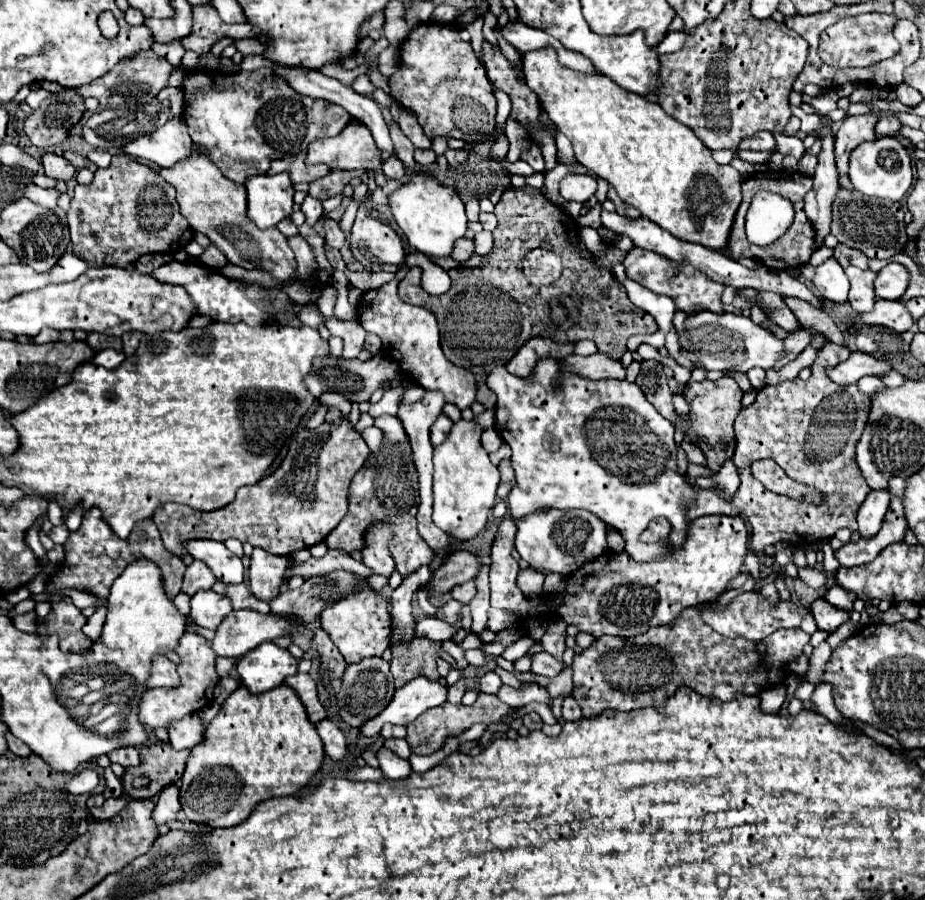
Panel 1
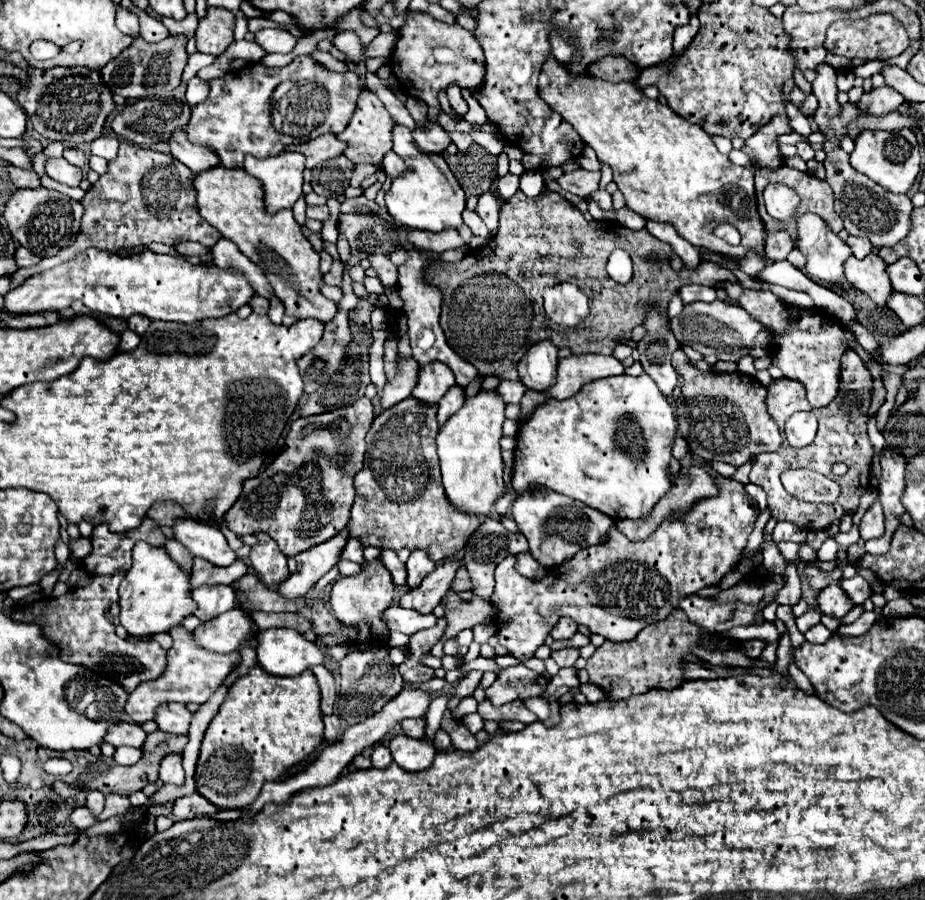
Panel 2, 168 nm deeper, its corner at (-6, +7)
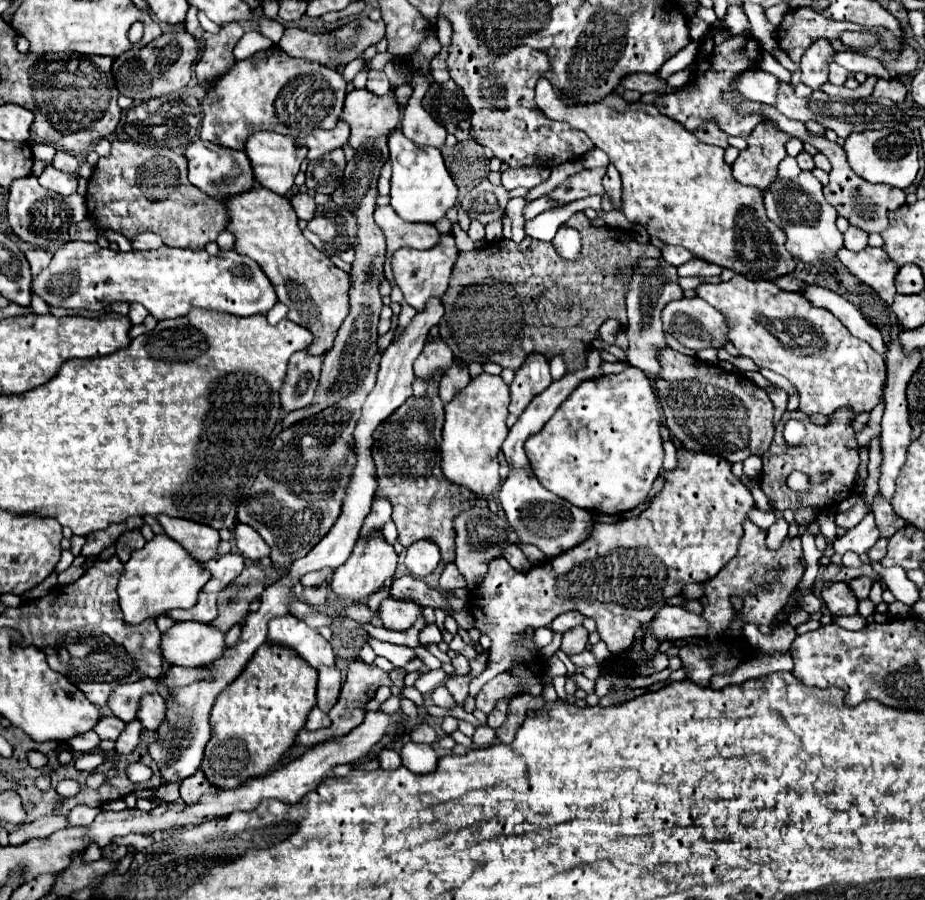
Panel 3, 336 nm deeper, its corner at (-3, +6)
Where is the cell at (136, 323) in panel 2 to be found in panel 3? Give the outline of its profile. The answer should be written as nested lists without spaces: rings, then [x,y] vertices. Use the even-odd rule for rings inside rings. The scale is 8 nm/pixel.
[[[132,303],[132,305],[130,305],[130,313],[128,313],[128,317],[130,317],[132,325],[140,325],[140,323],[146,319],[146,315],[148,315],[148,311],[146,311],[140,303]]]

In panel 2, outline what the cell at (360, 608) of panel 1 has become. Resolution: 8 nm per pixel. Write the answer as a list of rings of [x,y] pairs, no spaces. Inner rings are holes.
[[[381,560],[363,562],[359,574],[339,578],[333,584],[333,590],[331,590],[331,608],[333,608],[333,612],[335,612],[339,622],[349,624],[349,626],[357,626],[361,630],[359,642],[369,642],[371,636],[373,636],[373,642],[379,642],[383,638],[385,630],[387,630],[385,622],[381,620],[381,614],[393,602],[393,594],[395,594],[393,588],[395,588],[395,584],[391,580],[391,574],[381,564]]]

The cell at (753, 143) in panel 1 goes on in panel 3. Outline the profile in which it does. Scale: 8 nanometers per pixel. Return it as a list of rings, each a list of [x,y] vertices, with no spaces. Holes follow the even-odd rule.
[[[762,121],[756,125],[748,137],[748,147],[740,151],[738,159],[732,163],[734,179],[766,191],[776,179],[778,163],[786,157],[786,141],[790,141],[790,135],[776,123]]]

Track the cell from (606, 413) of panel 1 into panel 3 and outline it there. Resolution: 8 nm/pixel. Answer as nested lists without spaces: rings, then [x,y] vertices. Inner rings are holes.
[[[630,367],[618,375],[602,375],[580,383],[556,409],[542,431],[528,437],[524,449],[538,481],[552,493],[598,515],[620,515],[646,501],[654,479],[662,471],[662,409],[654,383],[640,369]]]

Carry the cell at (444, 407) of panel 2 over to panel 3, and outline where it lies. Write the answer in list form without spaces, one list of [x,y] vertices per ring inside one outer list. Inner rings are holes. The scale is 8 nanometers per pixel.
[[[452,365],[448,369],[448,373],[442,375],[440,379],[440,399],[442,399],[442,391],[444,391],[444,403],[452,401],[462,389],[464,385],[470,383],[470,375],[468,375],[468,369],[456,369],[456,365]]]

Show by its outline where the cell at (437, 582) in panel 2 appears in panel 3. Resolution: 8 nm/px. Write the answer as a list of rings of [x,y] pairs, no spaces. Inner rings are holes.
[[[386,597],[382,603],[380,603],[380,619],[384,623],[386,629],[394,629],[394,631],[406,631],[410,629],[416,619],[420,617],[422,613],[422,605],[414,603],[414,601],[398,601],[394,597]]]

